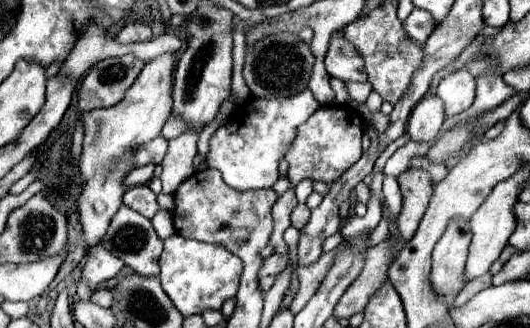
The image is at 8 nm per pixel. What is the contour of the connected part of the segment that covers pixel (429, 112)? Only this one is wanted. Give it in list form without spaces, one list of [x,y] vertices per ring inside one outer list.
[[[427,93],[409,115],[407,135],[413,141],[429,141],[439,133],[443,119],[445,119],[443,101],[437,95]]]

